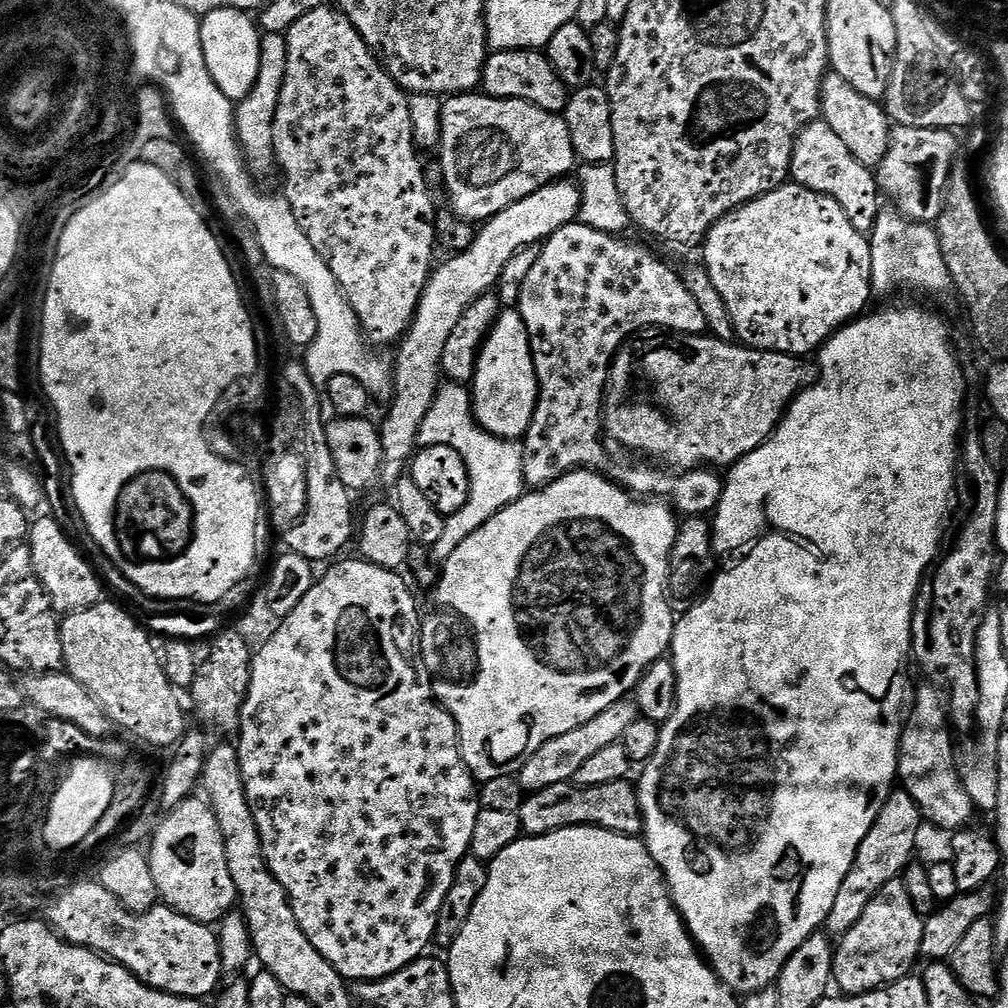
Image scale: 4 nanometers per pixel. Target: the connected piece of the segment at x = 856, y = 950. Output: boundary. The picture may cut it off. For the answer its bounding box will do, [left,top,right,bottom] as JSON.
[832,878,925,996]

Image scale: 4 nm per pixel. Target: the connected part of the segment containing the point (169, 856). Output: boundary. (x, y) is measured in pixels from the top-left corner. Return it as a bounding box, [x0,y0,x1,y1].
[147,798,237,925]

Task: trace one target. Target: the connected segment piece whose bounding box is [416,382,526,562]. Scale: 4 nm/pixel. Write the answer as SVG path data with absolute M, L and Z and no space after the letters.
M441 383L436 400L430 406L430 414L426 414L426 422L422 422L422 430L416 439L420 448L430 446L450 446L462 454L466 462L466 470L470 478L470 494L468 504L462 506L454 515L447 517L442 530L442 538L431 545L430 556L437 562L443 562L478 530L478 526L486 526L494 514L510 506L516 499L524 495L526 488L522 474L523 447L515 440L500 440L485 432L476 423L472 414L472 397L463 383Z

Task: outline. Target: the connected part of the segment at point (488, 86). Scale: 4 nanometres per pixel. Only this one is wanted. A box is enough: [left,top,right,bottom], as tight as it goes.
[482,48,570,113]

